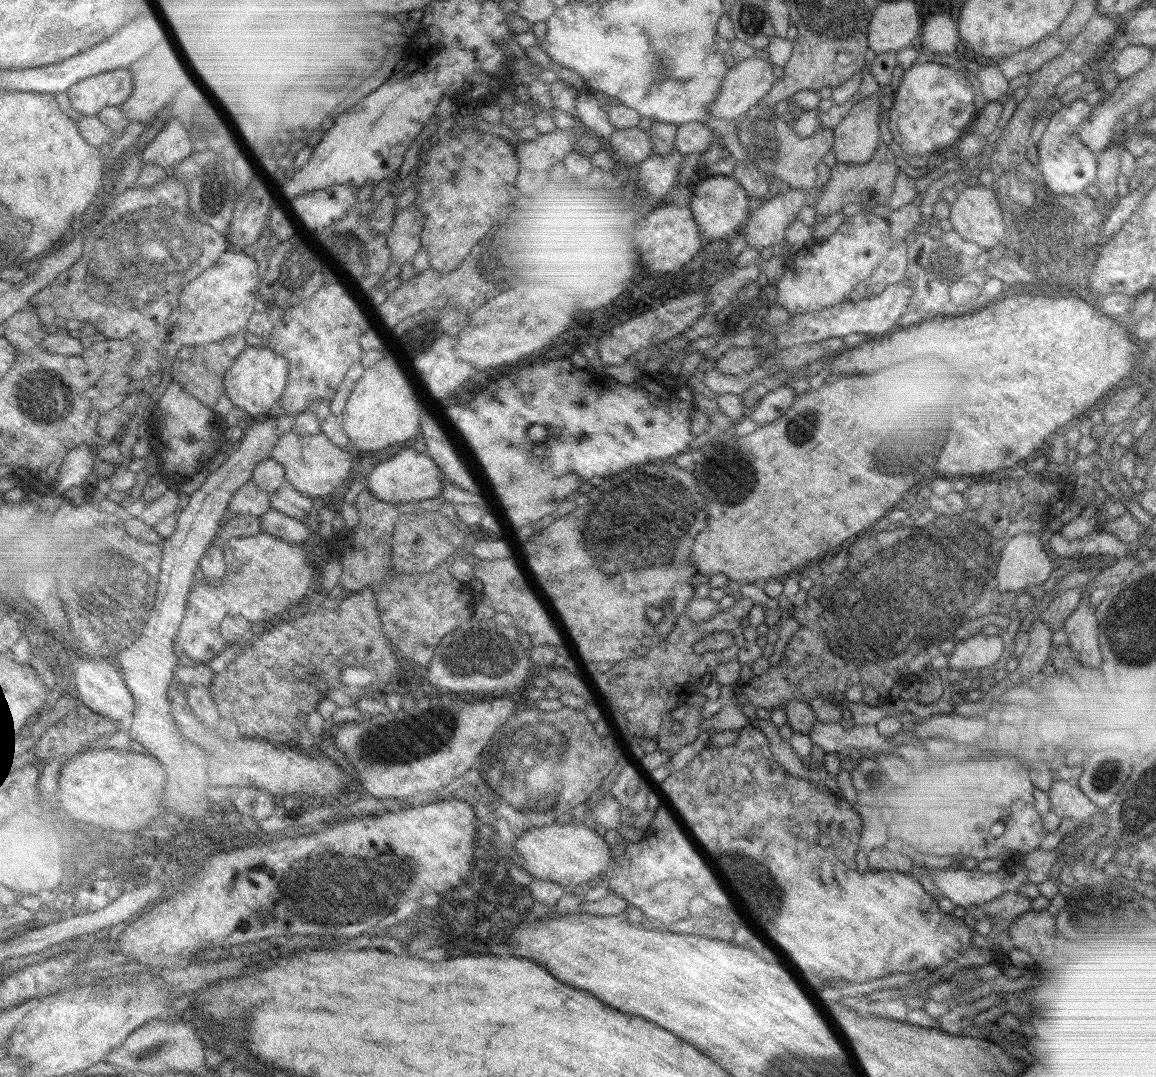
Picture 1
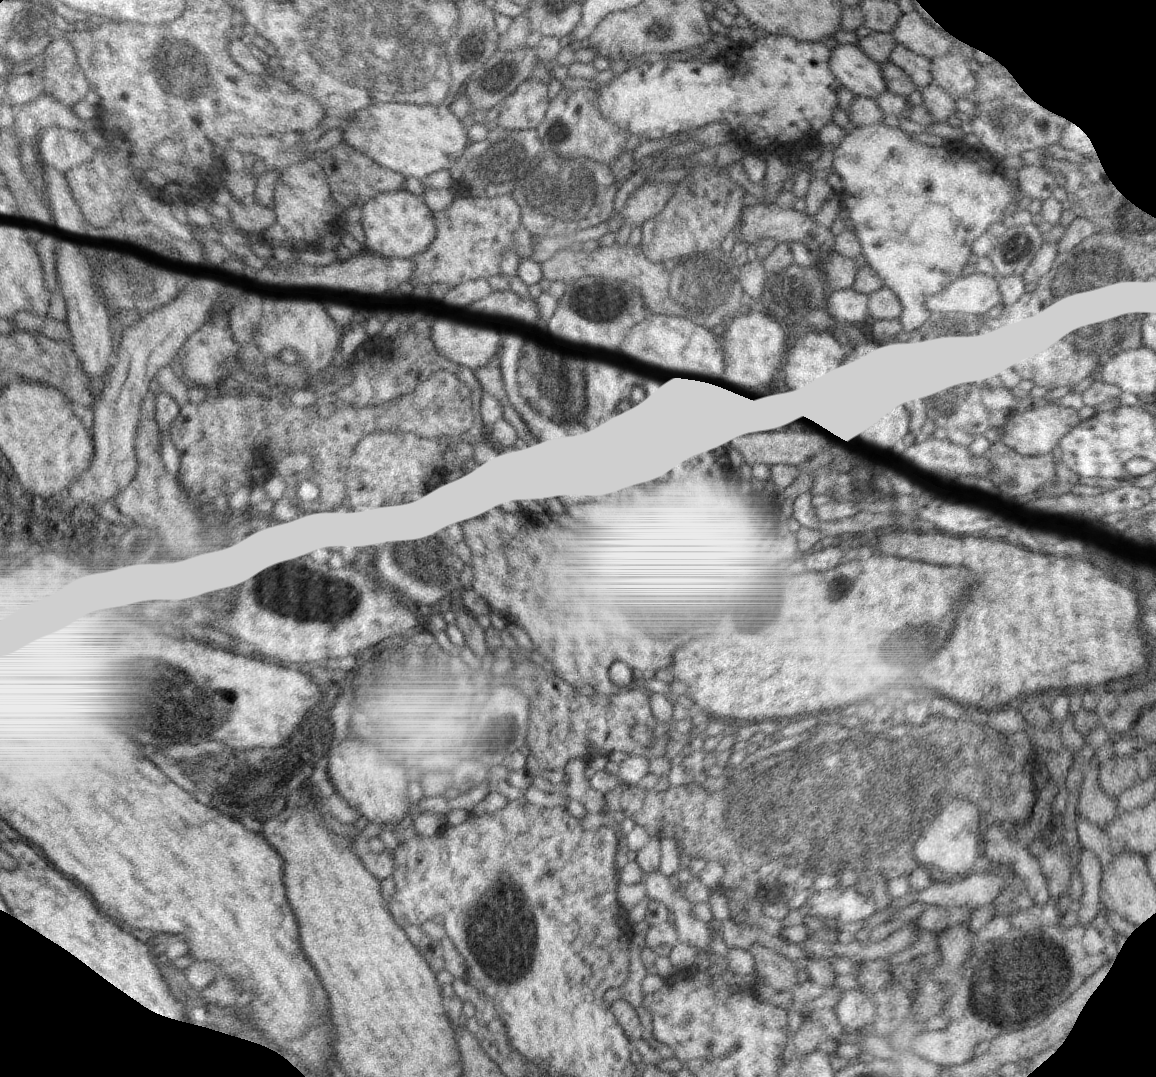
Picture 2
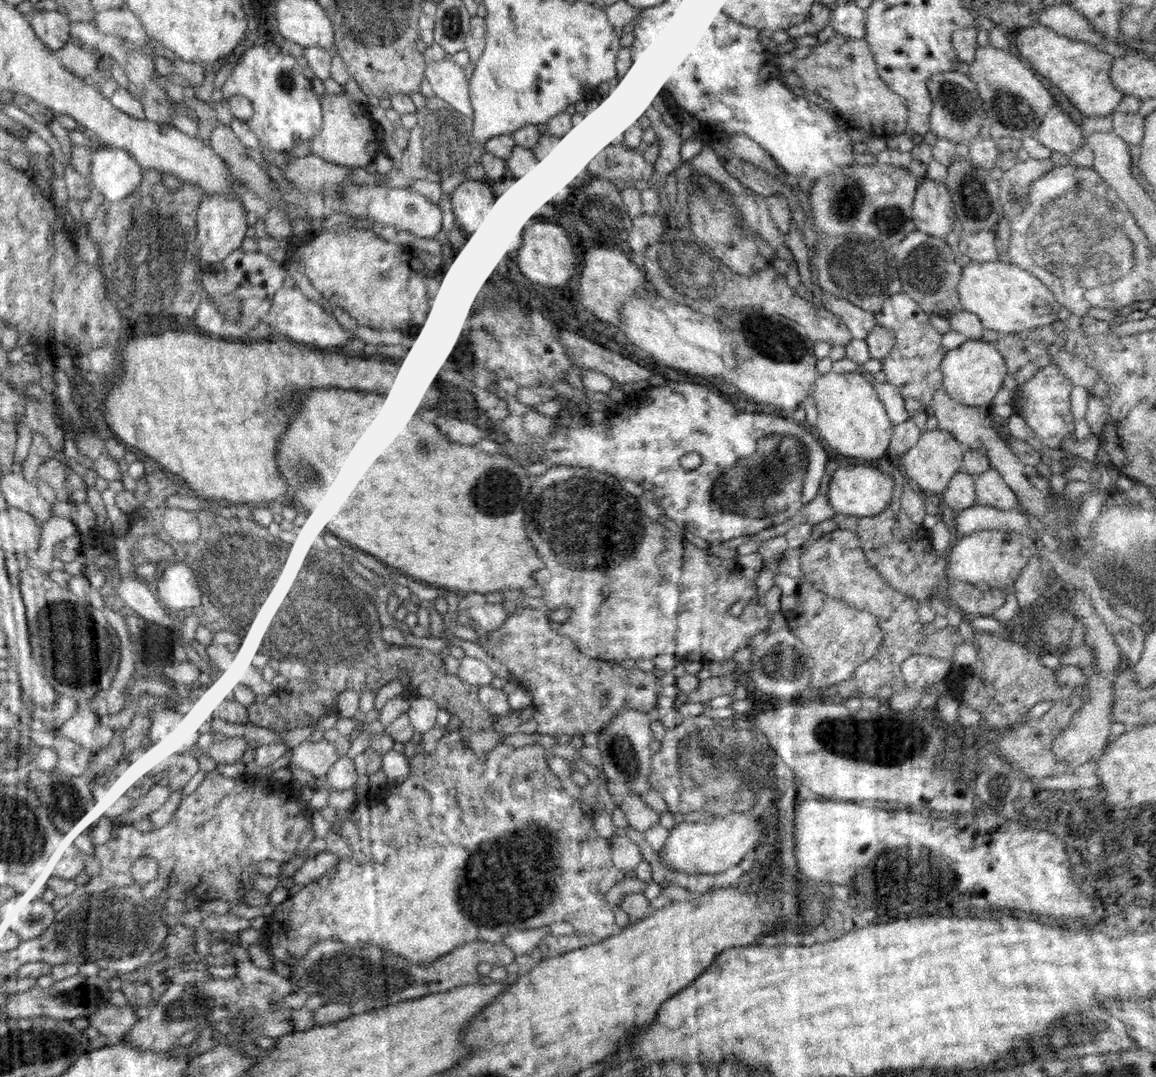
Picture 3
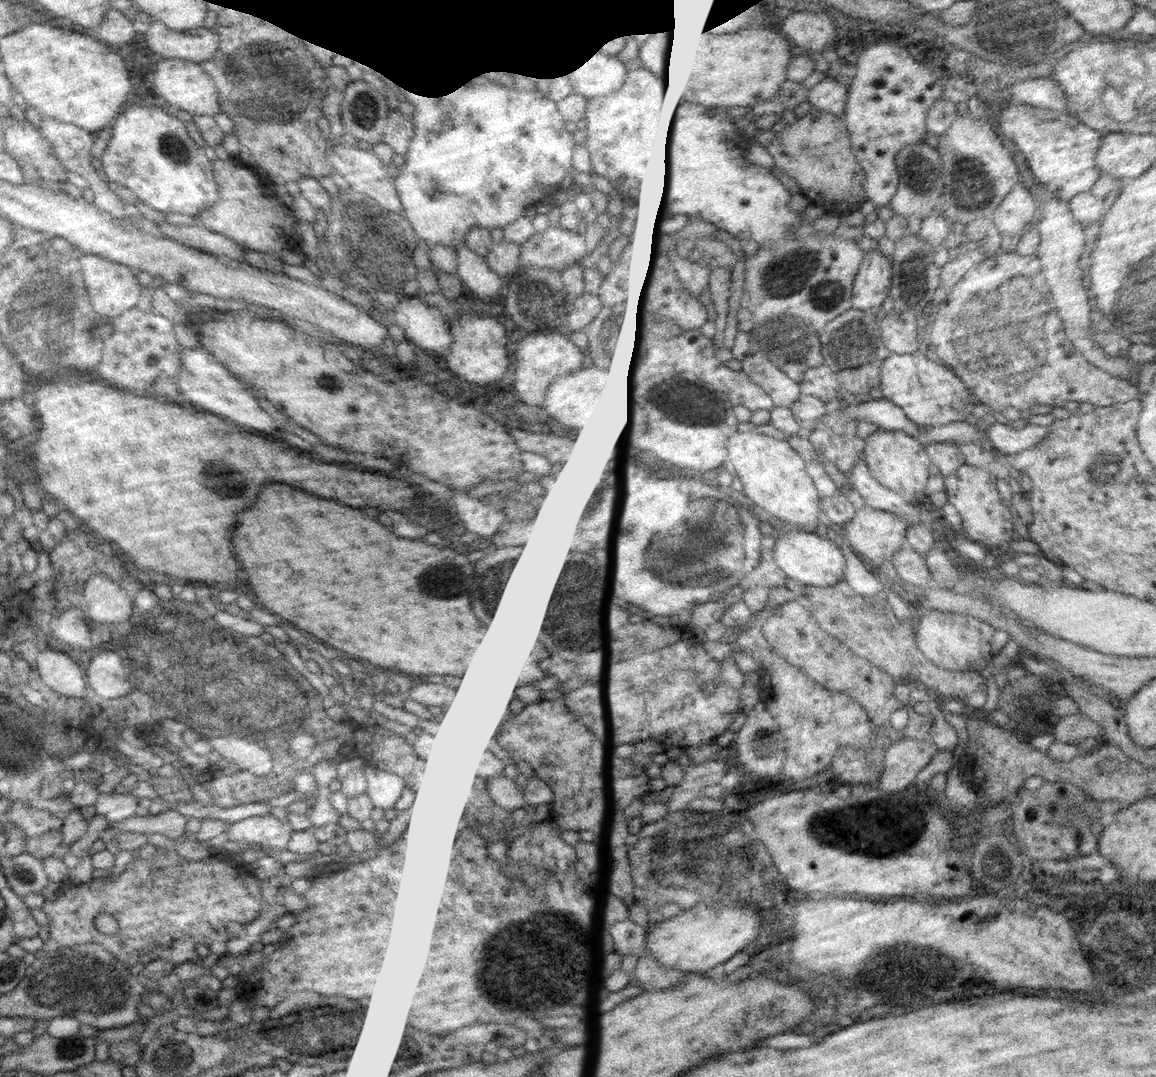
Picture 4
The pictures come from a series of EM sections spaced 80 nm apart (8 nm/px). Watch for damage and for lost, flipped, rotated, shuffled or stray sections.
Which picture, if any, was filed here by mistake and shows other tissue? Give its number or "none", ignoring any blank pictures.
none

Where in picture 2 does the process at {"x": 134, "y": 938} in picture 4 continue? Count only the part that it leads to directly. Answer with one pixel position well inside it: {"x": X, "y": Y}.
{"x": 728, "y": 1041}

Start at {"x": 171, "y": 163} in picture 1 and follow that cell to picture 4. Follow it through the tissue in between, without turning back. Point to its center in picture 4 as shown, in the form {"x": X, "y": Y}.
{"x": 1015, "y": 212}

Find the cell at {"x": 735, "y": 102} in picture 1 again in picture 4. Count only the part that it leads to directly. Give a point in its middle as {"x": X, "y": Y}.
{"x": 362, "y": 171}

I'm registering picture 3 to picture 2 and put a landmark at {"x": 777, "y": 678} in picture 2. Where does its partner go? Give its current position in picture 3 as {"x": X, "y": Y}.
{"x": 417, "y": 539}

